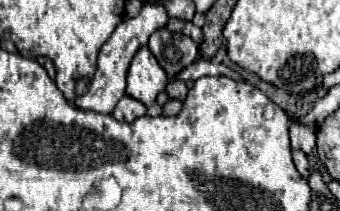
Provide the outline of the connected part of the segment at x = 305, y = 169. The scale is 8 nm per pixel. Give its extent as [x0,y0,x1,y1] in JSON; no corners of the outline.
[293,150,309,178]

